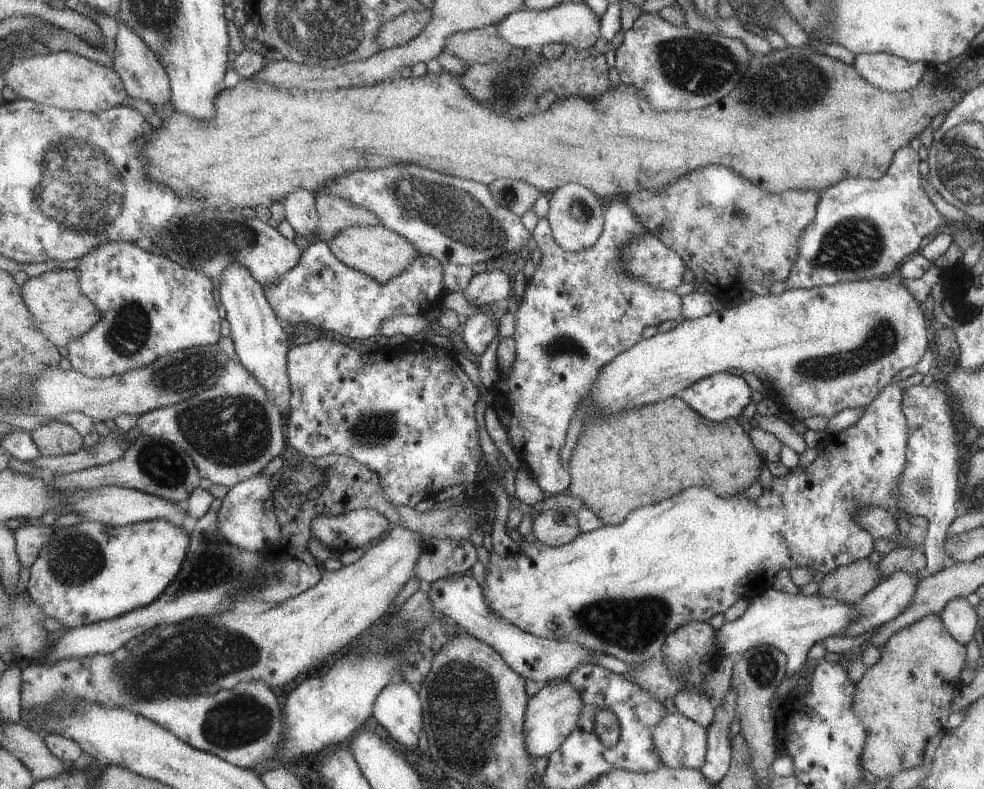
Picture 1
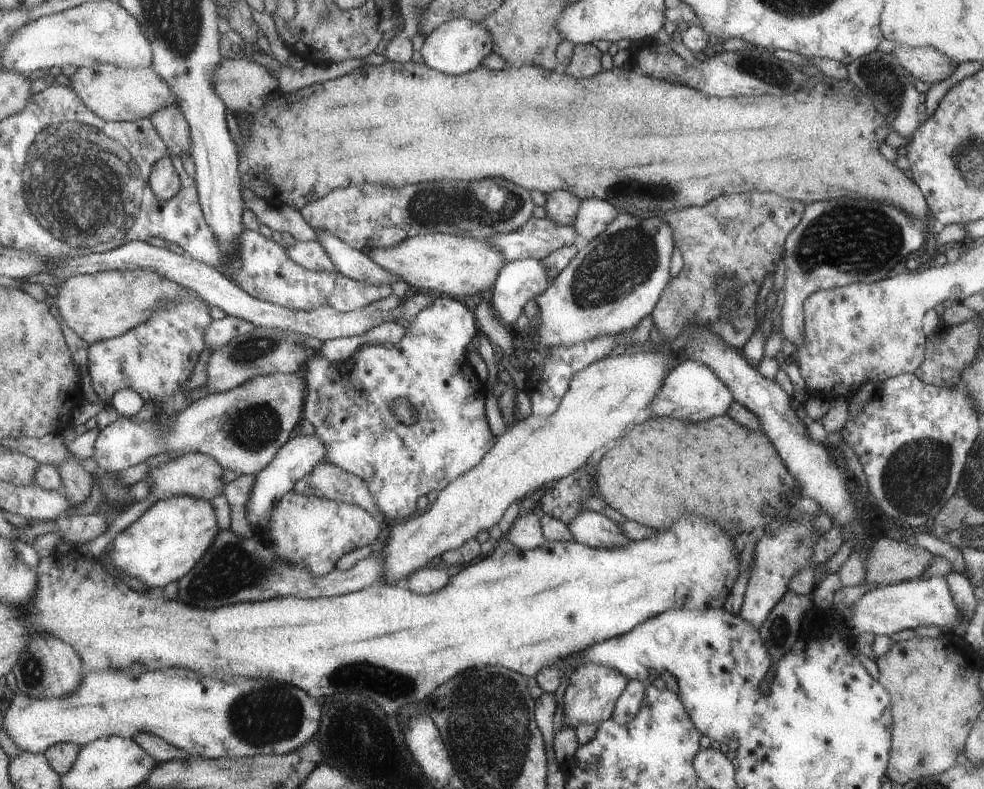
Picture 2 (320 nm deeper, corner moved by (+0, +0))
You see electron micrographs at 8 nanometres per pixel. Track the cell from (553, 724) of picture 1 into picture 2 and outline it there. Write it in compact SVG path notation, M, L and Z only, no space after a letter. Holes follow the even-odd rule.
M583 663L577 666L569 677L569 683L562 698L565 717L563 725L576 730L579 724L588 724L588 722L599 724L606 721L612 716L612 710L627 684L628 678L611 667L593 663Z

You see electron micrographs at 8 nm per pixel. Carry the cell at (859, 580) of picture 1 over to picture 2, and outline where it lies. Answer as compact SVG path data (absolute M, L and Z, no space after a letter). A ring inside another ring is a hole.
M885 535L873 542L862 561L865 583L894 585L921 578L933 555L900 538Z

